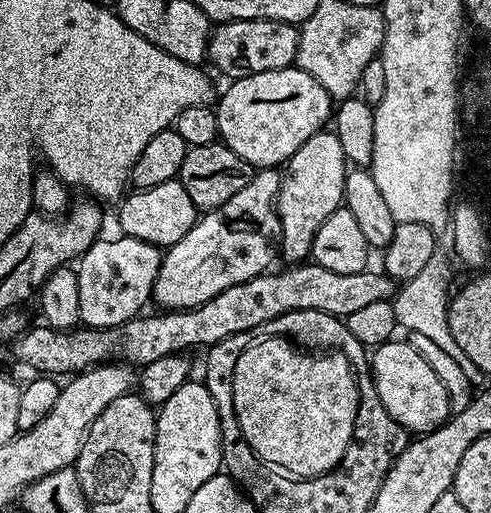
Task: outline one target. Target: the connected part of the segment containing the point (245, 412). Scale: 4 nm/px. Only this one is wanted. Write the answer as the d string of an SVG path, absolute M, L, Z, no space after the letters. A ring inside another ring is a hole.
M263 336L260 339L260 342L259 339L252 340L245 348L245 352L241 352L241 356L237 360L237 372L233 372L233 404L243 438L251 446L251 451L272 468L278 468L300 480L321 476L334 468L341 460L341 456L345 456L345 448L349 448L359 403L359 382L357 377L355 378L356 371L342 352L308 352L283 336Z

